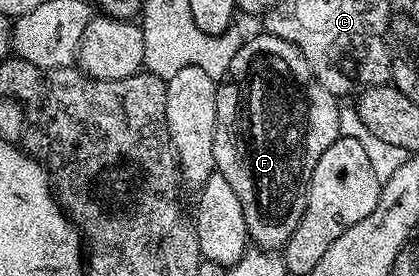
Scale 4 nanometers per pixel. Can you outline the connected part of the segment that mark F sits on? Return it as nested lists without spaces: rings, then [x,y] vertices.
[[[260,32],[256,38],[249,39],[232,56],[231,63],[227,66],[227,79],[224,82],[220,81],[218,87],[217,128],[215,129],[215,139],[213,140],[216,171],[221,176],[225,176],[225,180],[229,180],[233,192],[237,195],[237,200],[241,200],[241,212],[245,212],[245,228],[247,229],[248,239],[258,249],[272,252],[282,251],[284,244],[289,240],[289,236],[293,236],[293,228],[297,228],[297,224],[305,212],[307,186],[311,183],[313,168],[317,168],[317,160],[321,160],[321,152],[325,152],[325,148],[329,148],[329,144],[333,144],[341,136],[338,124],[340,103],[337,101],[336,95],[330,94],[311,74],[311,69],[305,60],[305,56],[301,56],[301,52],[296,46],[266,32]]]

